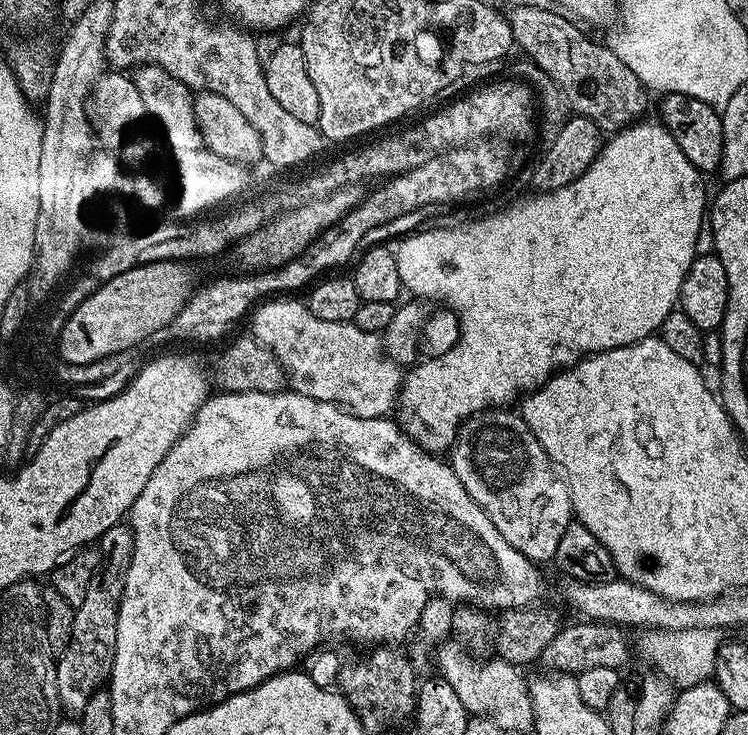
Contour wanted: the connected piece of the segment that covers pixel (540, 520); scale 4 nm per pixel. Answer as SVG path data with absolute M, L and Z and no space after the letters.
M489 408L487 412L478 412L469 416L460 426L460 432L450 449L450 463L454 474L458 474L458 482L466 486L466 494L486 510L490 522L498 526L498 534L521 552L528 560L537 562L555 561L558 542L562 534L566 534L566 526L573 523L572 499L568 486L561 473L557 471L546 450L534 438L530 426L521 418L519 411L503 408Z

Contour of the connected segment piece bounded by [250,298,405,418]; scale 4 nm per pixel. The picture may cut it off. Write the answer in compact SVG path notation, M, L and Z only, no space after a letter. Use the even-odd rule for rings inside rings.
M268 298L255 305L250 316L250 332L271 350L278 362L282 362L291 391L322 402L337 404L344 411L353 412L358 418L387 417L391 413L388 411L397 407L405 373L401 365L389 358L381 333L358 330L358 326L351 322L326 322L326 318L318 318L310 311L303 299L280 299L284 298Z

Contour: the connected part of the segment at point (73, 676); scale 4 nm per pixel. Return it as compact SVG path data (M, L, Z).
M121 522L110 526L98 541L100 550L100 569L90 578L90 590L82 606L75 608L73 614L73 633L70 642L59 653L56 660L56 681L60 695L60 707L69 717L79 717L86 710L86 702L112 675L112 663L116 653L118 634L118 610L120 599L126 586L126 574L134 558L134 534L131 523Z

